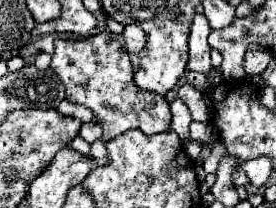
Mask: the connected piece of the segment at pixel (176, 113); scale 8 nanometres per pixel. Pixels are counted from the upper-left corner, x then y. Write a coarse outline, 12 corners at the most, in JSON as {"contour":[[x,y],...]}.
{"contour":[[176,97],[170,103],[172,129],[190,139],[188,125],[192,121],[188,107]]}

